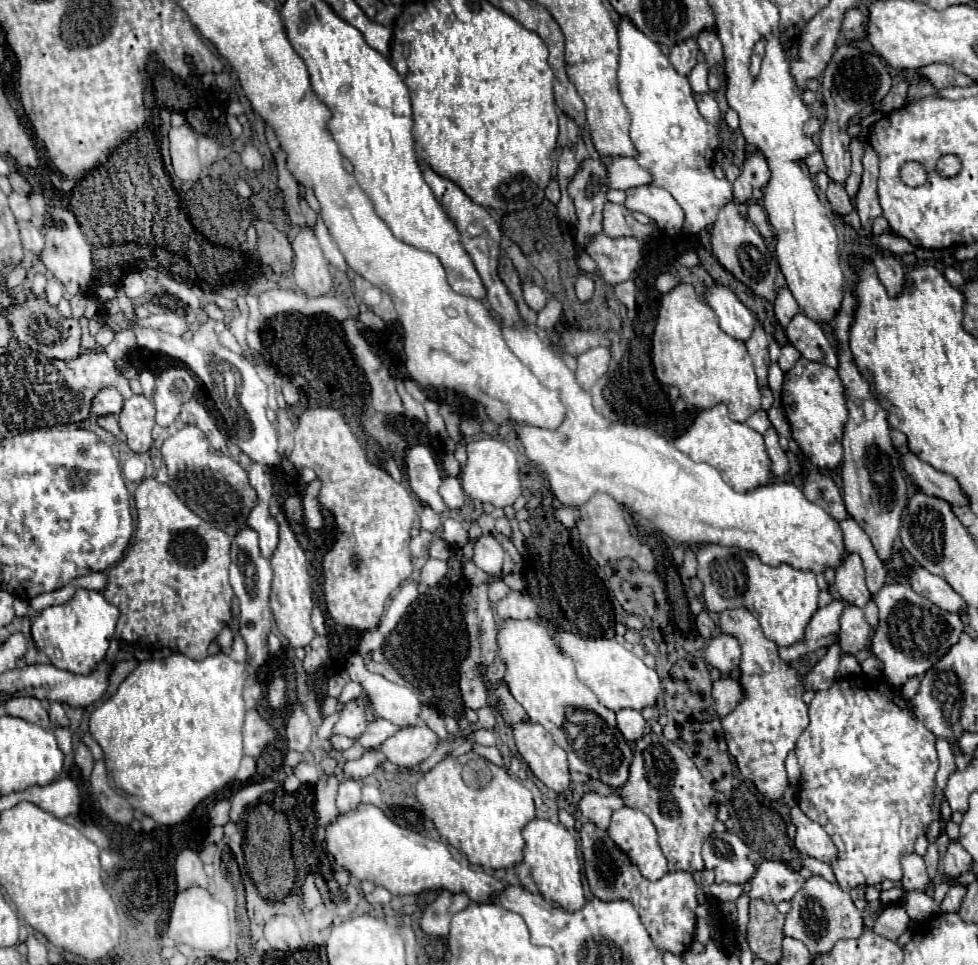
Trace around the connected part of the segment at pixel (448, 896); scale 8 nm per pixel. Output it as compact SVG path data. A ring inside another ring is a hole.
M440 892L438 898L424 910L420 928L430 936L448 936L450 918L464 910L470 904L470 898L466 894L452 894L452 892Z

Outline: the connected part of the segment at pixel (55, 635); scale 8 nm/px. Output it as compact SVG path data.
M80 588L70 602L50 606L40 612L40 616L32 622L32 638L56 668L74 674L86 674L90 668L94 668L94 664L104 660L110 638L114 636L118 616L120 610L100 592Z

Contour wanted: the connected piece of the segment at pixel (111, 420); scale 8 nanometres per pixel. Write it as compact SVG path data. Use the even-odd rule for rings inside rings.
M104 416L104 418L98 418L98 424L108 430L110 434L114 436L120 436L120 426L118 426L118 418L116 416Z

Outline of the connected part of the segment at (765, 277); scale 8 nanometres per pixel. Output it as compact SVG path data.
M736 200L726 202L720 212L718 220L714 222L710 234L712 234L712 252L718 258L718 262L730 270L740 282L744 282L748 288L752 288L758 296L774 302L776 292L774 292L774 280L778 272L778 260L772 260L772 254L768 252L760 232L748 222L746 216L738 212L740 204Z

